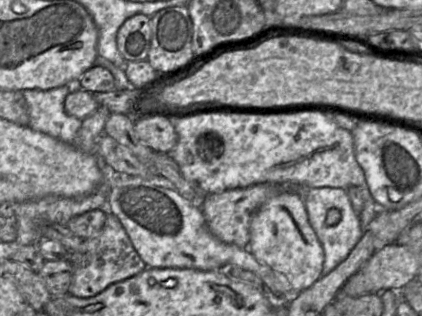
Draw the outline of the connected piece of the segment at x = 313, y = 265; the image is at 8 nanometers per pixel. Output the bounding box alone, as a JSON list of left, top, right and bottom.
[247,193,324,292]

